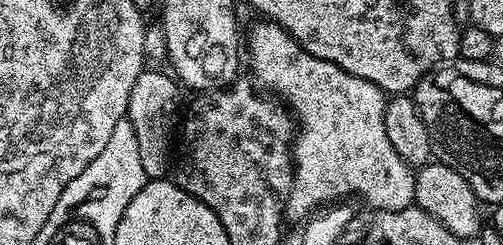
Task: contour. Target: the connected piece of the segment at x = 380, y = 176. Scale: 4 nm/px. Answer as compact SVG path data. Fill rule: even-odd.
M261 18L256 22L258 24L249 32L249 68L253 71L252 79L266 93L284 101L297 127L293 142L293 185L285 207L286 221L304 221L322 206L344 201L344 196L358 196L371 207L377 208L378 213L410 207L415 194L415 172L407 162L403 162L403 158L399 158L399 154L395 154L395 146L391 146L387 139L387 130L383 126L386 93L375 86L375 82L367 82L367 78L347 74L347 70L335 66L335 62L307 54L291 38L291 34L287 34L287 30L272 20Z

